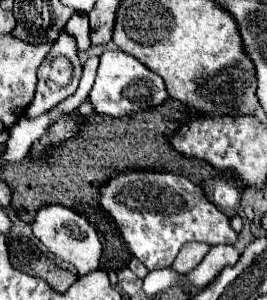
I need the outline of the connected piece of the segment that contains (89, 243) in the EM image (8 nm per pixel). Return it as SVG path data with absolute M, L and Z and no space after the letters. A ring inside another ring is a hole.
M47 205L43 209L39 209L39 213L35 215L33 221L33 233L35 237L57 257L61 257L67 263L73 263L79 271L79 275L87 275L91 271L95 271L99 267L99 259L101 259L101 241L95 233L95 229L89 225L89 221L81 215L77 215L75 211L63 207L63 205Z

